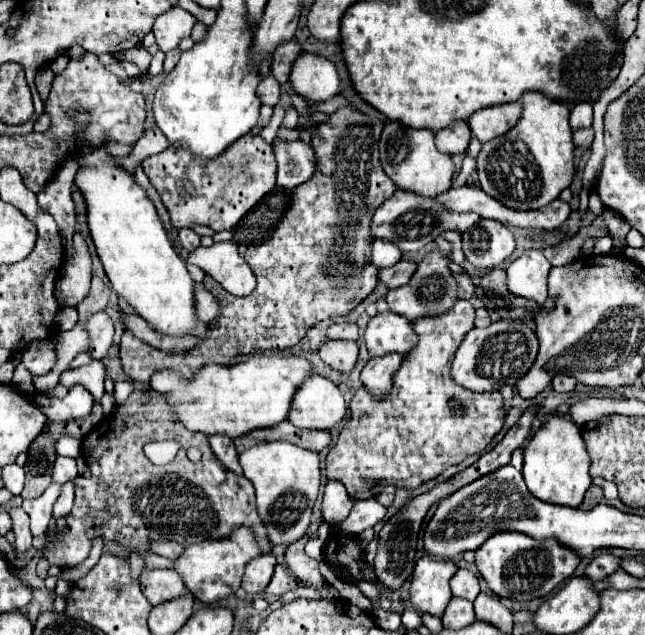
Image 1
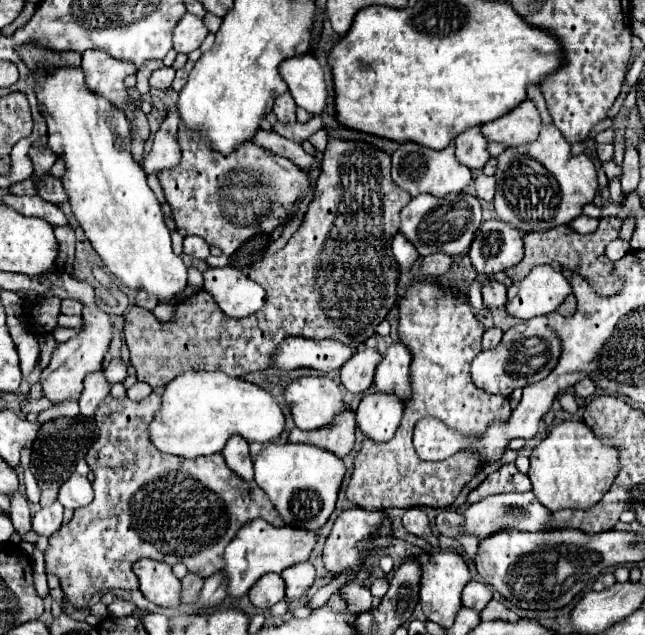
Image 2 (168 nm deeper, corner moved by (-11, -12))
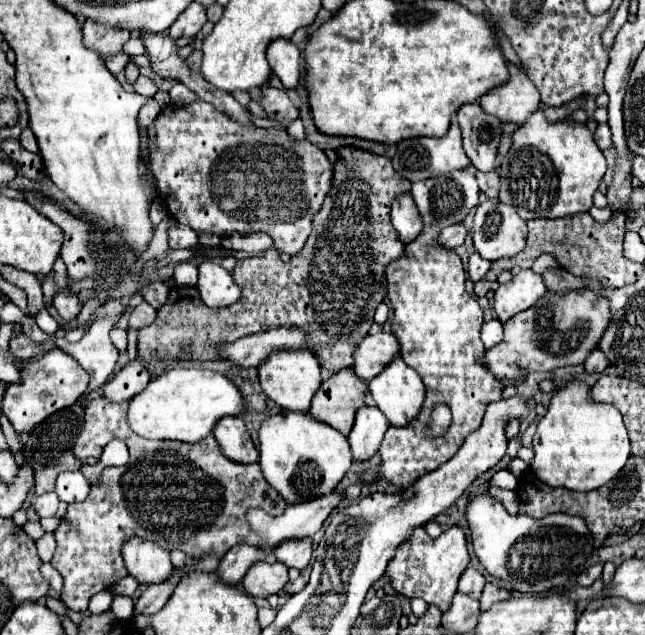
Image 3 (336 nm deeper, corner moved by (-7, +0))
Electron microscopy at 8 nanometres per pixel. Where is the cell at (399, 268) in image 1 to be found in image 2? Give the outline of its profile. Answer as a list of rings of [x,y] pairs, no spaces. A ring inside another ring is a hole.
[[[430,254],[426,258],[422,258],[422,264],[420,264],[420,274],[424,278],[438,278],[442,276],[444,272],[448,272],[452,264],[452,258],[446,256],[446,254]]]

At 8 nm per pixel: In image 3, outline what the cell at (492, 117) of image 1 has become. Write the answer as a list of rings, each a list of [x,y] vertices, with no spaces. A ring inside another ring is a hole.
[[[508,62],[508,70],[508,82],[500,88],[492,88],[492,92],[486,92],[478,102],[488,114],[500,118],[502,122],[516,122],[522,126],[526,116],[538,110],[540,96],[536,86],[516,64]]]

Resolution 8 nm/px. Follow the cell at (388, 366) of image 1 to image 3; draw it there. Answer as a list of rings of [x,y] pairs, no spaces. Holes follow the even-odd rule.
[[[364,406],[356,412],[356,422],[352,432],[348,434],[350,448],[352,448],[352,460],[354,462],[366,462],[376,452],[384,438],[384,432],[388,430],[388,420],[378,408]]]

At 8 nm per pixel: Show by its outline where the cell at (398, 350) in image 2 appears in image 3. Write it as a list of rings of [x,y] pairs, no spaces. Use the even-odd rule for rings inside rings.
[[[398,356],[374,380],[368,382],[376,406],[390,426],[410,424],[424,404],[424,384],[420,376]]]

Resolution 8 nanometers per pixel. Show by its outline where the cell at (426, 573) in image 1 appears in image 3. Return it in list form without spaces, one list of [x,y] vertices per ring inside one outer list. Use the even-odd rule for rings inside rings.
[[[452,526],[442,536],[430,538],[424,528],[416,528],[412,540],[404,542],[398,550],[392,562],[388,564],[386,578],[392,584],[392,588],[406,596],[406,598],[422,598],[428,604],[438,606],[442,612],[448,610],[452,596],[456,594],[458,578],[466,570],[470,562],[468,548],[466,548],[466,534],[460,526]]]

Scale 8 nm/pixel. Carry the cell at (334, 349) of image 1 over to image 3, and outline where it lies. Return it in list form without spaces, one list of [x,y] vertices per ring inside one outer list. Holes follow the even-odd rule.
[[[380,332],[374,336],[366,336],[356,354],[354,354],[354,372],[362,380],[372,380],[372,376],[378,376],[384,370],[384,364],[392,362],[392,356],[400,354],[400,344],[394,334]]]

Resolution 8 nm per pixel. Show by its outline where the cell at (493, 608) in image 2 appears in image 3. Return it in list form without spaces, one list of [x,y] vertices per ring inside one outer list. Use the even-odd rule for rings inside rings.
[[[488,582],[488,584],[484,586],[482,598],[480,598],[480,606],[482,606],[482,610],[488,610],[494,602],[508,600],[508,598],[510,598],[510,592],[508,592],[508,590],[500,588],[500,586],[498,586],[498,584],[494,584],[494,582]]]

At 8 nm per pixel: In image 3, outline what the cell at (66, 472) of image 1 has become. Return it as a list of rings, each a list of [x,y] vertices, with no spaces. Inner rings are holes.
[[[64,472],[56,480],[56,494],[62,502],[80,502],[88,496],[90,486],[80,472]]]

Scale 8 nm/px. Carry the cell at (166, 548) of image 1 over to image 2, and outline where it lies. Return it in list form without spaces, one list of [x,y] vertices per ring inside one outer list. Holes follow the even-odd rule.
[[[188,572],[182,578],[182,606],[190,606],[196,602],[202,584],[204,584],[204,578],[200,574],[194,574],[194,572]]]

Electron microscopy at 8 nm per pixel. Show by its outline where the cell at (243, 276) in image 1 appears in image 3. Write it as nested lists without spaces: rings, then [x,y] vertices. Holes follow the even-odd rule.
[[[202,262],[196,290],[200,292],[200,300],[210,308],[230,306],[240,300],[240,288],[232,280],[230,272],[218,264]]]

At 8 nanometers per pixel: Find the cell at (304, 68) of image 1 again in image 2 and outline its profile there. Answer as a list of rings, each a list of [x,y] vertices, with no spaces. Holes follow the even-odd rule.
[[[312,54],[294,56],[280,64],[280,74],[296,104],[310,114],[322,114],[328,100],[324,70]]]

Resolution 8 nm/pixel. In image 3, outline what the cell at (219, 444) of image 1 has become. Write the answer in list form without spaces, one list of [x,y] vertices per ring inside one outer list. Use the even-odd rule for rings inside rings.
[[[224,416],[214,428],[214,436],[222,452],[240,464],[250,464],[258,460],[258,450],[252,444],[252,438],[240,416]]]

